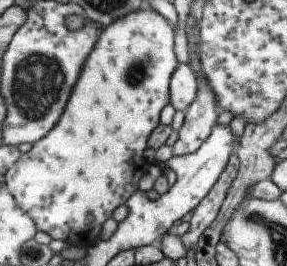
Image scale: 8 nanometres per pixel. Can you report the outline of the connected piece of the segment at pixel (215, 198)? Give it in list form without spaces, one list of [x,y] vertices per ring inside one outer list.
[[[231,155],[213,187],[209,189],[207,195],[192,209],[193,213],[191,213],[192,216],[188,221],[189,229],[178,237],[181,245],[186,250],[193,249],[201,233],[207,230],[216,218],[221,202],[228,192],[231,182],[237,175],[238,165],[237,156]]]

